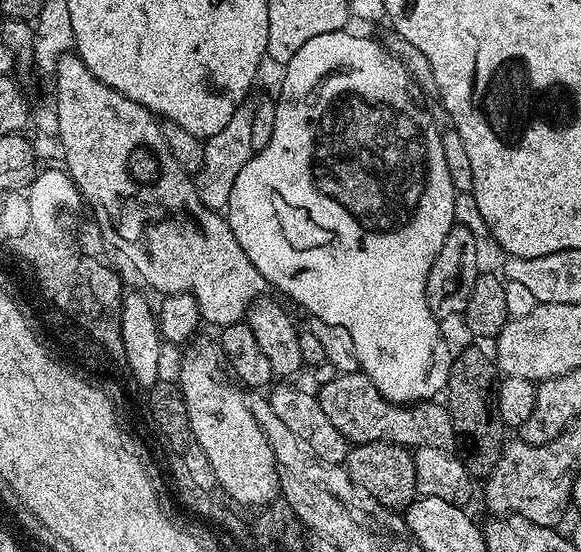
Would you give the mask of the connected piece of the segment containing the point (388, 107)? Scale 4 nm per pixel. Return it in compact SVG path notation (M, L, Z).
M351 30L334 32L333 34L317 34L282 69L283 85L279 88L275 105L275 121L273 122L273 138L269 138L269 146L265 150L254 153L245 166L241 166L241 174L237 174L237 182L233 182L233 190L229 194L229 202L225 209L227 225L233 230L233 238L241 242L241 250L257 266L257 270L272 289L284 292L295 304L300 304L308 313L308 317L329 322L333 326L345 326L353 338L353 346L357 346L357 362L360 369L371 379L373 386L387 400L394 404L418 404L431 402L435 396L447 387L453 349L447 345L443 332L439 329L440 321L430 312L426 302L426 279L429 278L430 267L445 243L445 236L451 227L456 225L453 214L455 187L449 178L449 166L445 166L445 153L442 150L441 128L435 125L431 117L428 101L423 91L417 86L401 61L378 39L370 40L367 36L354 36Z

